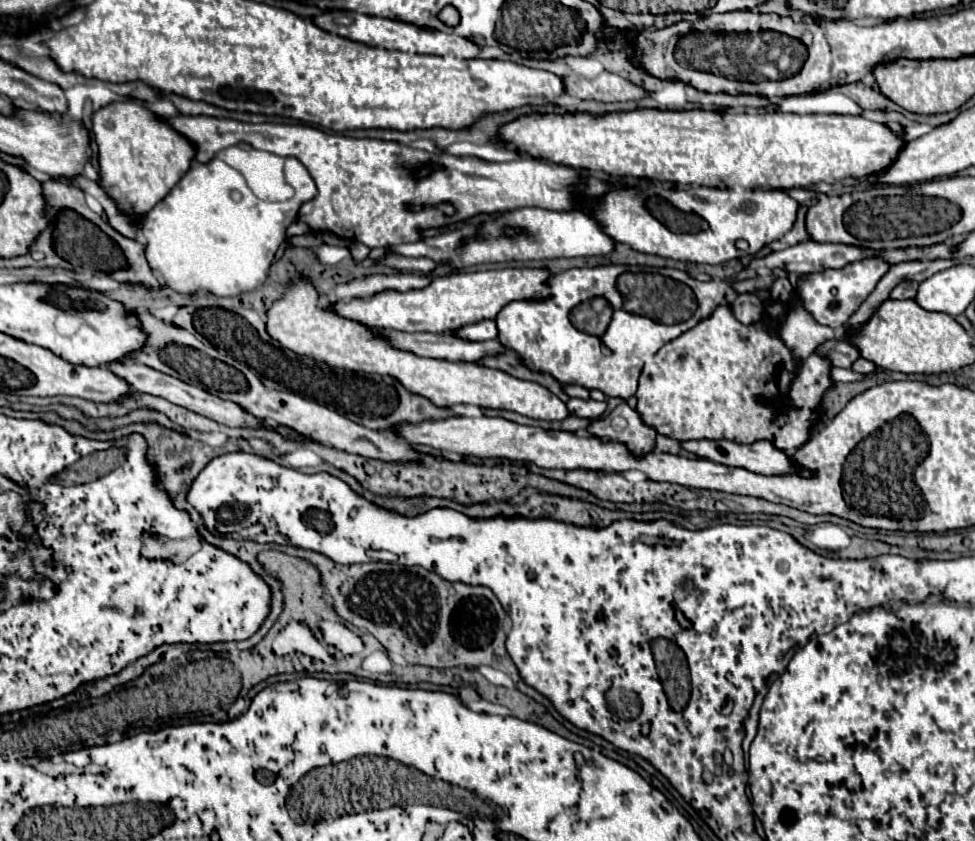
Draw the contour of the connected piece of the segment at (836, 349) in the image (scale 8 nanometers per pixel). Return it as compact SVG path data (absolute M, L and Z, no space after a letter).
M839 338L825 340L815 348L815 354L827 354L827 358L831 358L831 364L841 368L849 368L859 358L859 352L849 342L843 342Z

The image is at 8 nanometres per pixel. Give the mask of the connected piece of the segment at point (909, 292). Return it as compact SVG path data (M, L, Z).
M901 282L899 286L895 286L895 290L891 292L891 298L903 300L903 298L915 298L917 292L917 282Z

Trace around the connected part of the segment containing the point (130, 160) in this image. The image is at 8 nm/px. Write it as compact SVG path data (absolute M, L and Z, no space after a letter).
M111 102L107 106L101 106L99 110L93 112L93 136L97 142L97 152L99 152L99 170L103 174L101 186L107 190L111 198L117 200L119 208L125 212L139 212L145 214L149 212L159 200L163 200L171 186L183 178L183 174L189 170L193 158L195 158L195 146L183 138L183 134L175 134L167 122L155 114L153 110L145 106L137 106L131 102Z

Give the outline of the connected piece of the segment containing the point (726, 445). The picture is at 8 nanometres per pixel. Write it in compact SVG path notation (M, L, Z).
M687 440L679 442L683 450L725 466L739 466L757 474L785 474L793 470L789 456L777 450L769 440L739 444L727 440Z

